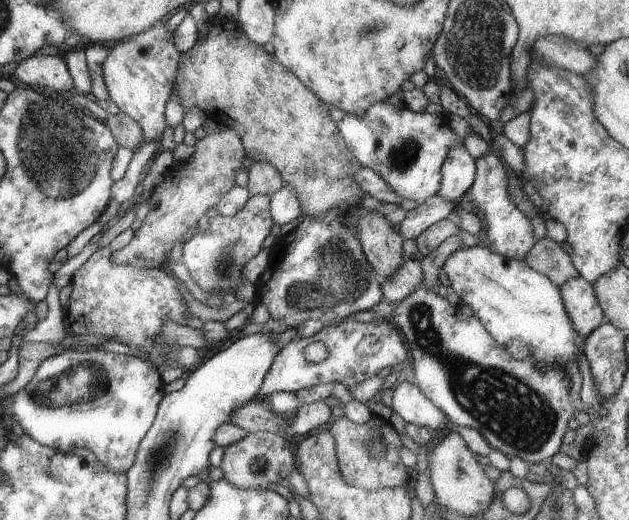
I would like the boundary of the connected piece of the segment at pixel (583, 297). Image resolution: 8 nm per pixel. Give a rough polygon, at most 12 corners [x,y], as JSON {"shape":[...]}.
{"shape":[[576,277],[561,297],[586,338],[605,322],[592,282]]}

